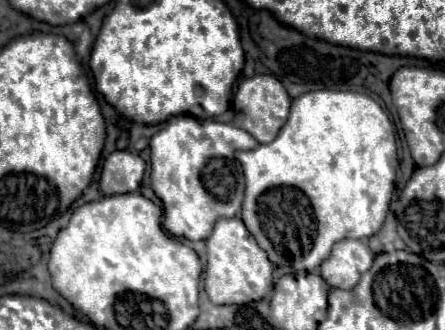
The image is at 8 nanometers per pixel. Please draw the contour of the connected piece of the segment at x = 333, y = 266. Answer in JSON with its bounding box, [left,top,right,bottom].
[319,239,373,289]

